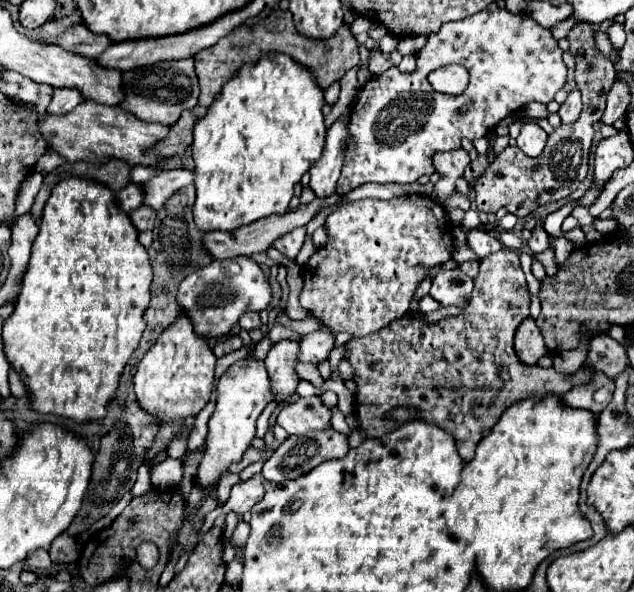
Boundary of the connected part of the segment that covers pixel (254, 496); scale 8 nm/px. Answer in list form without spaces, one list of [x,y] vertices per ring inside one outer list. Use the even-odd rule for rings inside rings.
[[[254,475],[248,481],[242,481],[242,483],[234,485],[232,493],[230,493],[230,499],[222,507],[218,507],[206,516],[198,541],[200,542],[205,533],[213,527],[218,515],[226,515],[226,513],[244,515],[264,497],[264,493],[268,493],[272,489],[274,489],[274,485],[268,479],[264,479],[262,475]]]

